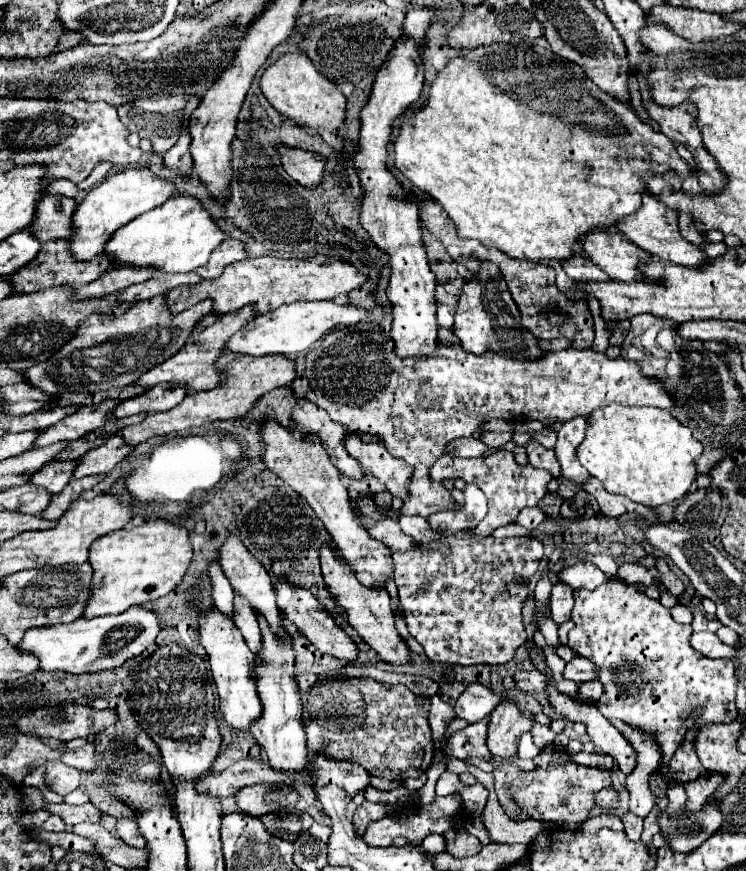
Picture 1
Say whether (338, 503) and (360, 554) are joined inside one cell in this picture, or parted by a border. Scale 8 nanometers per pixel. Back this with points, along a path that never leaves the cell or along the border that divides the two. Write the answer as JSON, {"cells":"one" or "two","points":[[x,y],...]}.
{"cells":"one","points":[[351,548]]}

